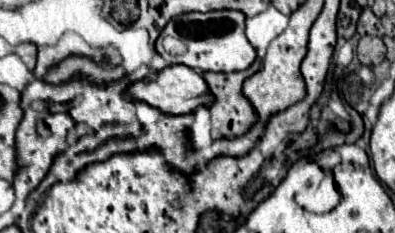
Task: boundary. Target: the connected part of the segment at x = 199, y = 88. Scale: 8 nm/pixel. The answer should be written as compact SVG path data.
M170 65L162 71L156 73L154 79L150 79L148 83L144 81L138 81L134 83L130 89L130 95L152 105L152 107L158 107L160 111L164 113L170 113L170 115L182 115L182 113L192 113L196 107L200 105L212 105L214 103L214 95L208 87L208 83L204 81L204 75L186 67L186 65Z

